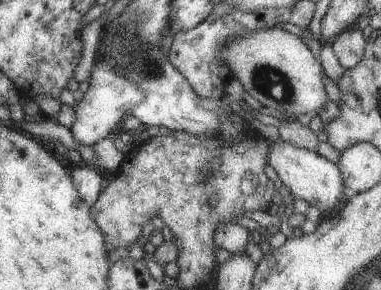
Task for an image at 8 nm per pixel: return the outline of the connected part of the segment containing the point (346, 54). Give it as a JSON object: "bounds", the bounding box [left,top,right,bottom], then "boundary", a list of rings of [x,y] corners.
{"bounds":[332,26,365,69],"boundary":[[[355,26],[345,29],[334,37],[332,51],[343,69],[350,69],[363,59],[365,41],[362,32]]]}

